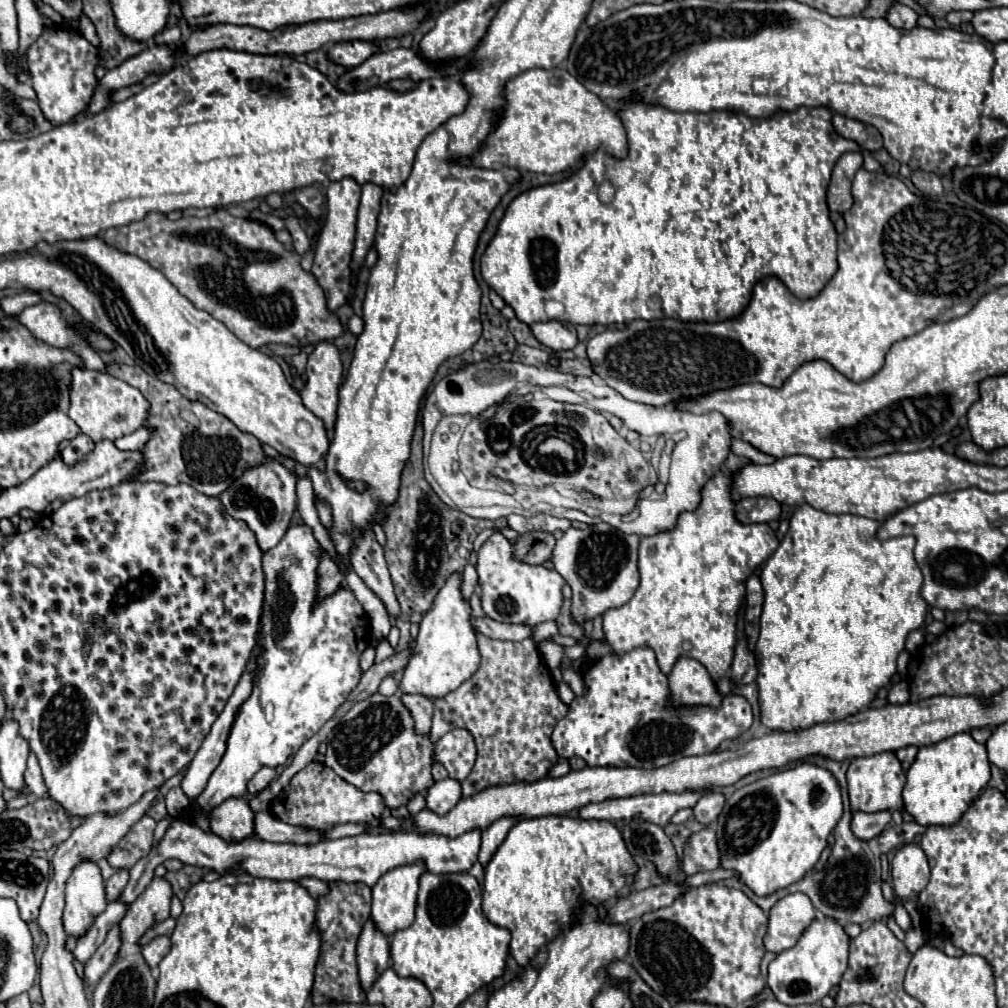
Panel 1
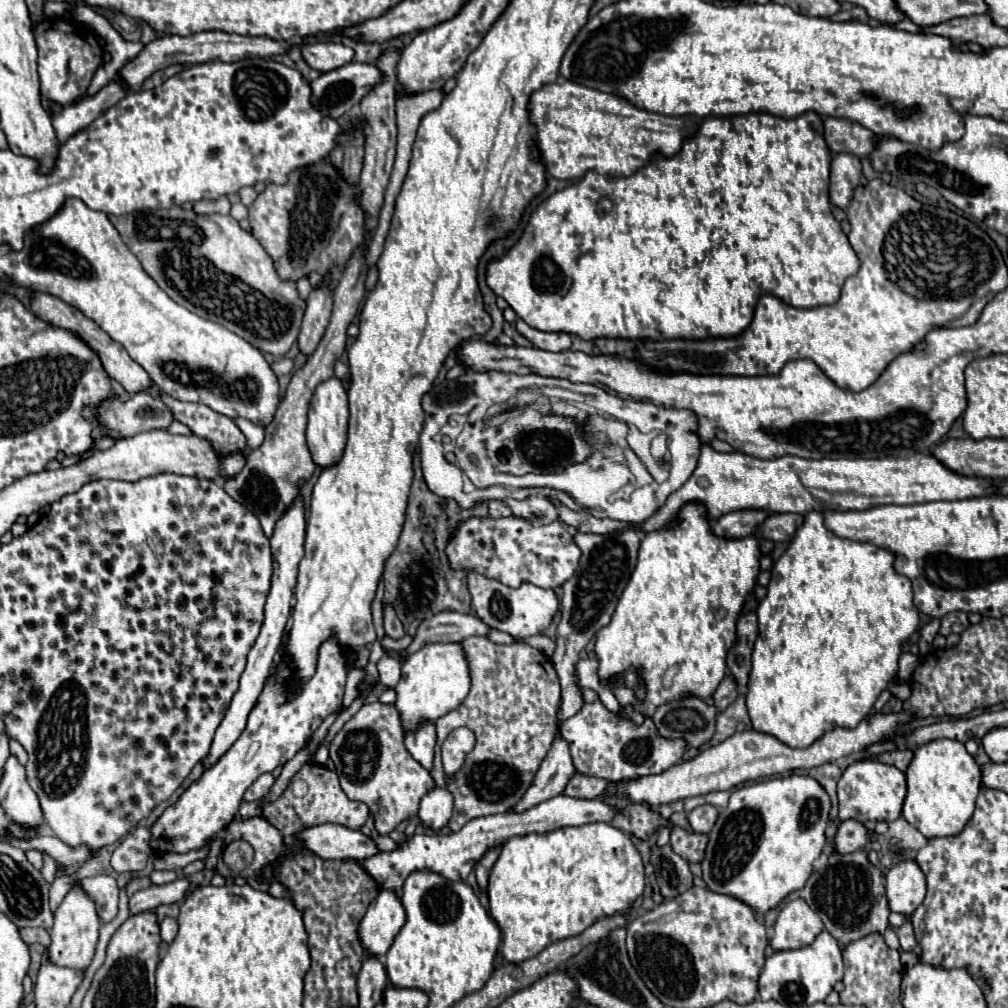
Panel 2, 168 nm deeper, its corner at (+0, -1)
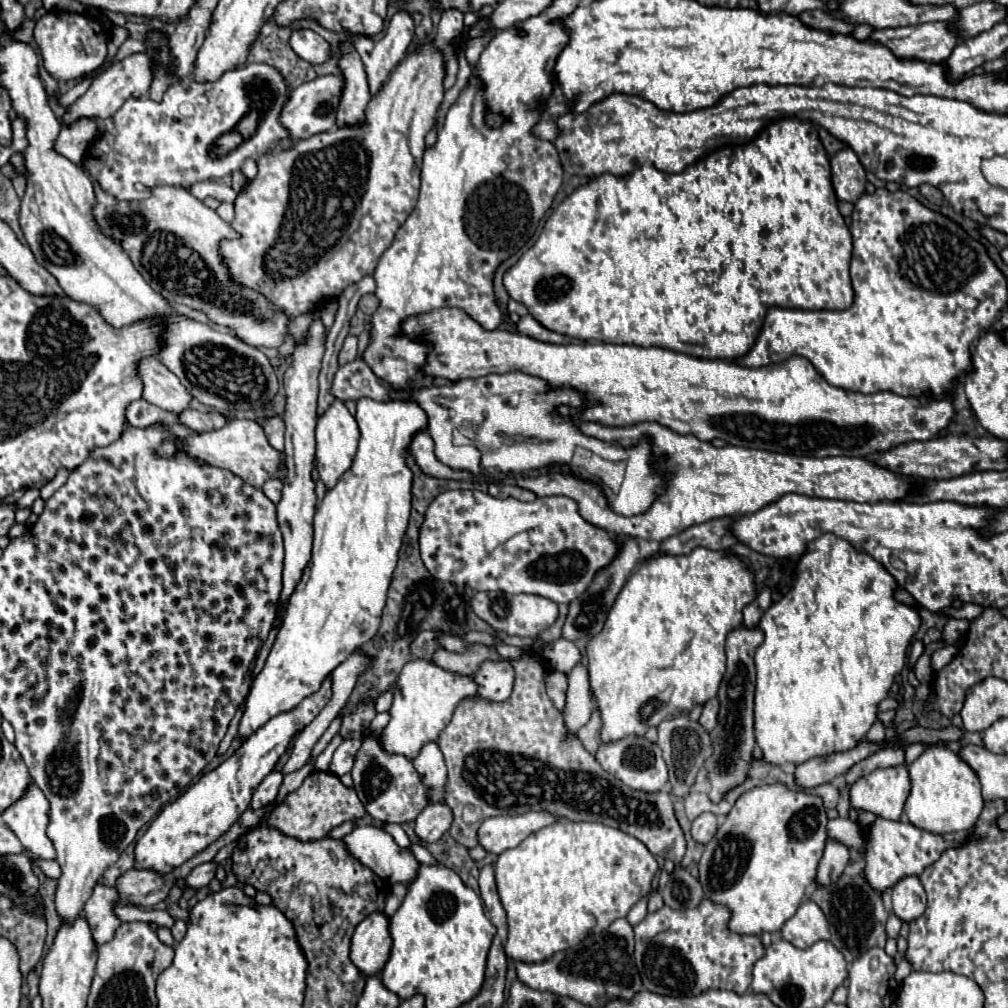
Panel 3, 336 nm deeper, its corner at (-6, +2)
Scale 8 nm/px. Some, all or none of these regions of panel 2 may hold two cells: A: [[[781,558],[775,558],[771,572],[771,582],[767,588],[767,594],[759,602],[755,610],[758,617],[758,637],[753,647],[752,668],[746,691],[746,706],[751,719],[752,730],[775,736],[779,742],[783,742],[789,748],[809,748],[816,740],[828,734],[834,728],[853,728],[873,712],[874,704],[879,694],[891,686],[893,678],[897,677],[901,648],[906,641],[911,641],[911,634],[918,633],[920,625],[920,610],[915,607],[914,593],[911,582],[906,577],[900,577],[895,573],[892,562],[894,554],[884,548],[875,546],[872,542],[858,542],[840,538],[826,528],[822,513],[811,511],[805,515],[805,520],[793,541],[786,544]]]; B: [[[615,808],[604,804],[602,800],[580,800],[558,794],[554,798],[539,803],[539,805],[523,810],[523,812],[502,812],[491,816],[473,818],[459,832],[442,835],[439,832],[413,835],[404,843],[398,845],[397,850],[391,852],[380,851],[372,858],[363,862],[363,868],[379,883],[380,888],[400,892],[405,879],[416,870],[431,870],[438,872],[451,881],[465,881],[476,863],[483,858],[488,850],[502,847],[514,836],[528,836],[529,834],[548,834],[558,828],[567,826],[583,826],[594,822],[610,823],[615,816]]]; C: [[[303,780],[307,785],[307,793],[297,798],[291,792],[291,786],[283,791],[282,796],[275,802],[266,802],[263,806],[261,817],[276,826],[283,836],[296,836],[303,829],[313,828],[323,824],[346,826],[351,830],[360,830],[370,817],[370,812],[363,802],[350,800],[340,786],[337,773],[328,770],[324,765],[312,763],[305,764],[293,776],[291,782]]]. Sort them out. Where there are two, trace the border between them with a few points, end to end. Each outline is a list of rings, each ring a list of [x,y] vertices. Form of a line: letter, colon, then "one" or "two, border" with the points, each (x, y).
A: one
B: one
C: one

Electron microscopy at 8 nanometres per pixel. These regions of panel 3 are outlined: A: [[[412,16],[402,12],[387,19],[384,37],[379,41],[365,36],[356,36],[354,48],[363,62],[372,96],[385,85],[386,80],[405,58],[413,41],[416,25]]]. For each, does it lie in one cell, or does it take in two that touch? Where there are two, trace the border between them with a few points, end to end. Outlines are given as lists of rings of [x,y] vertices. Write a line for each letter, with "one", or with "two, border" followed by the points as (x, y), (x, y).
A: one

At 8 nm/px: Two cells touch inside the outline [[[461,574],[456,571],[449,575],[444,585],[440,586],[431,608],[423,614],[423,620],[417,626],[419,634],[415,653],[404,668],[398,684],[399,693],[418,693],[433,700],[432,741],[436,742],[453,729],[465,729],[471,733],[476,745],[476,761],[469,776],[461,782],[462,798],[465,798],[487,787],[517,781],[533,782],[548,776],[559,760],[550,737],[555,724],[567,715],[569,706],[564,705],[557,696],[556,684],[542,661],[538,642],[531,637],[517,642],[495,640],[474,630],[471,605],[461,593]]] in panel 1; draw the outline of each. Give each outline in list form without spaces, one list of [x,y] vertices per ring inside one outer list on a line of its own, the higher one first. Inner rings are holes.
[[[456,571],[449,575],[444,585],[440,586],[439,592],[432,601],[431,608],[423,614],[423,620],[417,626],[419,634],[416,638],[415,653],[409,659],[404,672],[402,672],[403,677],[398,683],[399,693],[418,693],[435,700],[451,693],[451,691],[455,691],[464,681],[471,678],[475,674],[475,670],[478,669],[481,656],[477,645],[476,630],[473,627],[474,617],[471,615],[471,605],[469,605],[467,599],[463,598],[463,593],[461,593],[461,586],[463,585],[463,575],[461,574],[462,572]]]
[[[478,632],[476,639],[481,656],[478,669],[455,691],[433,700],[430,729],[430,737],[434,742],[453,729],[465,729],[475,740],[476,761],[469,776],[461,782],[462,798],[472,797],[472,794],[487,787],[517,781],[533,782],[548,776],[559,760],[550,737],[555,724],[567,715],[569,709],[557,696],[556,684],[542,661],[538,642],[531,637],[517,642],[495,640]]]

